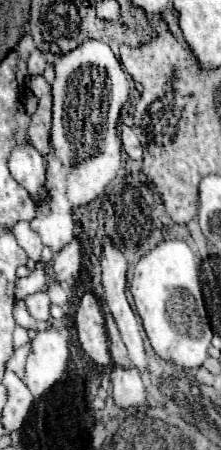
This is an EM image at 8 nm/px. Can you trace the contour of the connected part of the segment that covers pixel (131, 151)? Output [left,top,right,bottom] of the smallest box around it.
[120,124,142,160]

